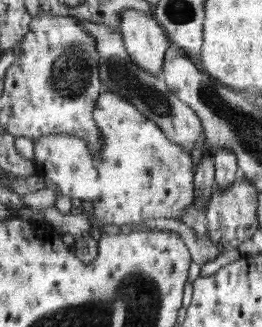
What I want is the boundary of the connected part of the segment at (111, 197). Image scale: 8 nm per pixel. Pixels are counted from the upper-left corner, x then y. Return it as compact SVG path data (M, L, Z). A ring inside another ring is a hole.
M108 91L101 94L97 100L94 119L104 137L100 154L94 156L94 152L90 150L90 142L86 142L84 138L60 133L46 135L34 140L35 174L49 178L66 196L91 201L97 220L104 226L115 224L126 229L126 224L142 226L148 218L180 220L182 213L194 204L197 196L197 187L194 184L197 170L192 170L194 164L190 150L172 142L156 122L147 118L133 103L118 93Z

